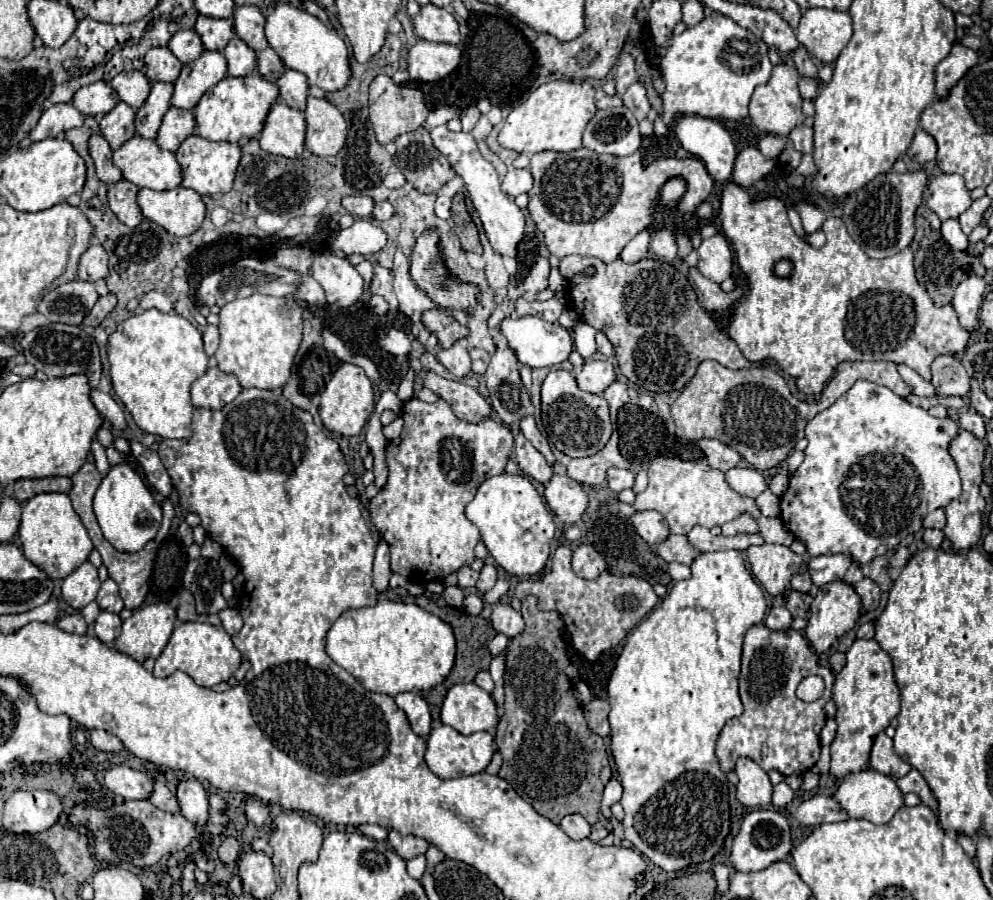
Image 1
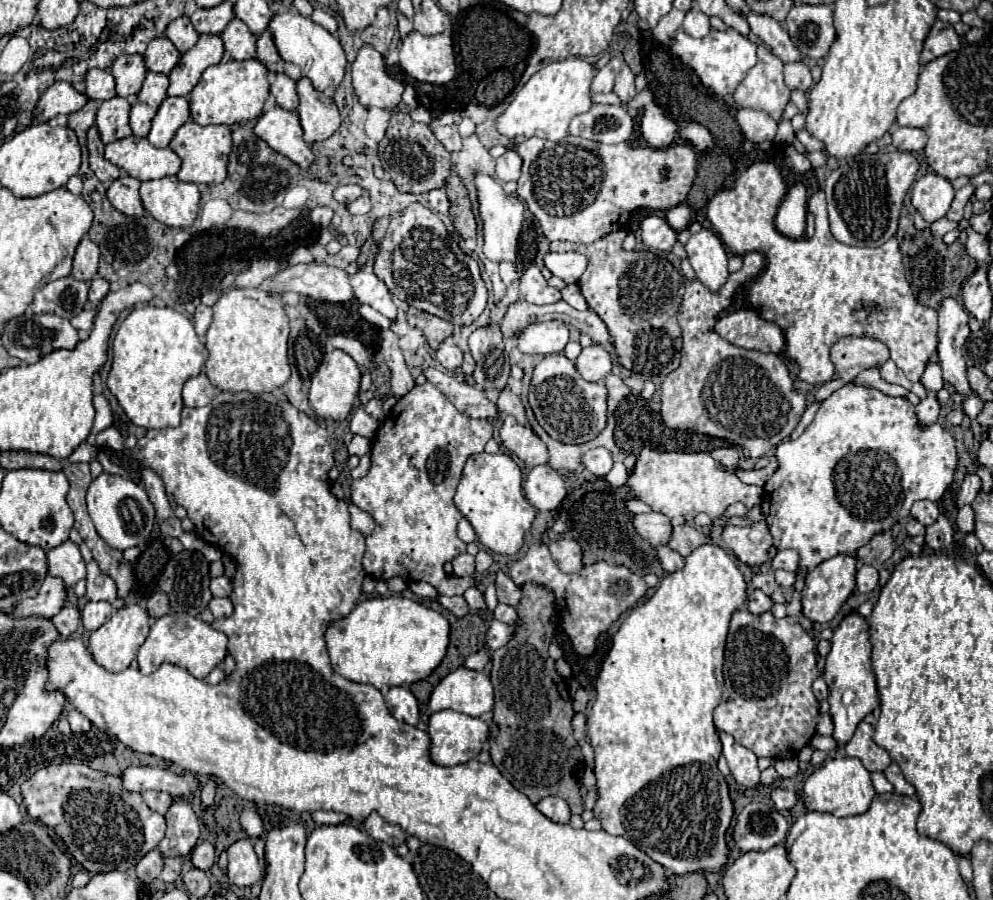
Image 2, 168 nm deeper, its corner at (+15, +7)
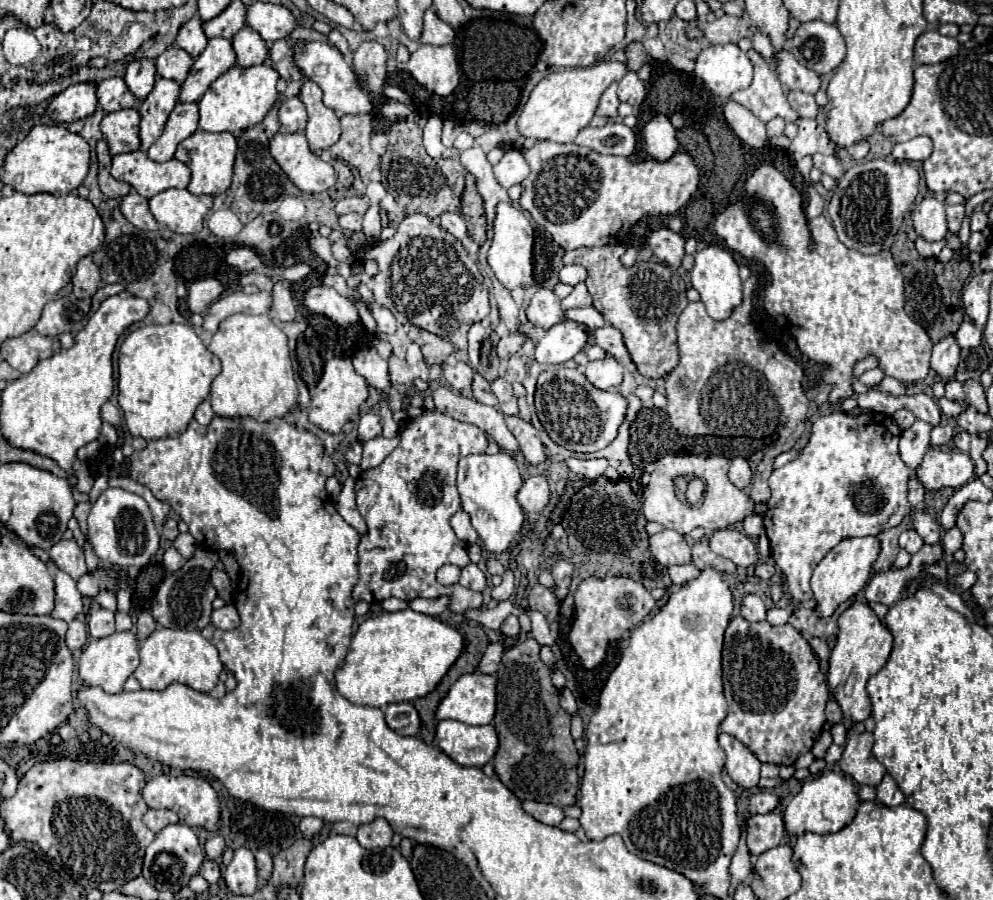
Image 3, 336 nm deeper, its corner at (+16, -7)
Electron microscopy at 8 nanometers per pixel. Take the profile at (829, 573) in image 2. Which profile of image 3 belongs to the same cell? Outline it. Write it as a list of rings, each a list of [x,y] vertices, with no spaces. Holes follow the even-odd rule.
[[[872,536],[866,538],[848,538],[842,540],[836,548],[832,548],[832,552],[828,552],[828,556],[814,568],[812,574],[812,592],[814,592],[814,600],[816,600],[816,610],[820,614],[820,618],[830,618],[832,612],[846,600],[854,598],[856,592],[860,592],[868,578],[870,578],[870,570],[872,570],[872,562],[876,560],[880,552],[878,540]]]

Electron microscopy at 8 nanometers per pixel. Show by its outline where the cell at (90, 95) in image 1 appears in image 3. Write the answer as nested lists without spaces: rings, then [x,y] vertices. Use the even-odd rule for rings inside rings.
[[[108,78],[102,80],[96,86],[96,96],[98,96],[98,106],[108,114],[124,108],[132,108],[138,100],[128,92],[128,86],[124,84],[122,78]]]

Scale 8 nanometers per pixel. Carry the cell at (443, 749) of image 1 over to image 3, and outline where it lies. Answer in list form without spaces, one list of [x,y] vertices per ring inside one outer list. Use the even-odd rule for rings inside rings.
[[[442,720],[436,726],[436,744],[460,766],[482,768],[498,748],[492,724],[470,726],[456,720]]]

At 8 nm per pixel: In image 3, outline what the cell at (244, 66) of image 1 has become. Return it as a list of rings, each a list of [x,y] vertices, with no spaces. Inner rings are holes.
[[[244,26],[232,38],[232,46],[234,46],[240,68],[250,68],[250,66],[262,64],[268,58],[268,46],[260,38],[260,34],[252,32],[252,28],[248,28],[248,26]]]

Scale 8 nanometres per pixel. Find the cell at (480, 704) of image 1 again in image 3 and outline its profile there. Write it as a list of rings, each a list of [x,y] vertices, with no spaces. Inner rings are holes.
[[[480,672],[474,674],[464,674],[460,676],[452,688],[448,690],[448,694],[444,696],[444,700],[440,702],[438,710],[436,710],[436,720],[458,720],[464,724],[490,724],[496,712],[496,678],[494,676],[486,676]]]

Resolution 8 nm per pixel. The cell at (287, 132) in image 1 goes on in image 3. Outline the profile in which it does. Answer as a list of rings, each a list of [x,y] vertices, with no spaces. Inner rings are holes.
[[[280,130],[270,140],[270,154],[286,172],[286,176],[306,194],[318,194],[336,184],[336,172],[310,152],[302,132]]]

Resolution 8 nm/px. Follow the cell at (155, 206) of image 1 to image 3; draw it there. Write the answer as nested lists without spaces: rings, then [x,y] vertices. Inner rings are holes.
[[[170,188],[170,190],[164,190],[156,196],[152,196],[148,204],[150,204],[150,212],[158,224],[168,226],[176,234],[196,234],[202,230],[202,220],[212,206],[212,196],[194,196],[188,190]]]

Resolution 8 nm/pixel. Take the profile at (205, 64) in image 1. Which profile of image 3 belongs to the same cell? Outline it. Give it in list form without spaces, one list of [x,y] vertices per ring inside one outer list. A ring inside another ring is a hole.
[[[212,38],[206,50],[194,60],[188,78],[180,88],[180,102],[198,102],[208,86],[236,64],[232,42],[226,38]]]

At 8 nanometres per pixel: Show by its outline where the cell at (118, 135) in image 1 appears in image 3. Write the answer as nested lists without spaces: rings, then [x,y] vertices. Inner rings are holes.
[[[120,110],[104,116],[104,120],[100,122],[100,130],[108,142],[112,156],[134,152],[140,148],[138,124],[140,114],[136,110]]]

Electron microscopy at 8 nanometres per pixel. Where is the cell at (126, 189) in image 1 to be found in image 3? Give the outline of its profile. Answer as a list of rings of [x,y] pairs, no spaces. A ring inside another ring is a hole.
[[[130,192],[122,198],[120,202],[120,212],[122,216],[136,228],[140,230],[158,230],[158,224],[148,208],[148,200],[142,198],[136,192]]]

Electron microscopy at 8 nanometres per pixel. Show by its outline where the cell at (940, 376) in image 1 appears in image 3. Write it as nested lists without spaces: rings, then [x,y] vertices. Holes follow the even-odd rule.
[[[914,422],[908,430],[902,432],[902,436],[900,436],[900,458],[908,466],[916,468],[920,464],[922,456],[930,448],[930,432],[932,432],[932,426],[928,422]]]

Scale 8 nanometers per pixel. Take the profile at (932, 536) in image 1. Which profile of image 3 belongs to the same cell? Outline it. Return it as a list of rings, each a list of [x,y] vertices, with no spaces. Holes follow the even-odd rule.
[[[906,530],[900,534],[900,548],[908,550],[910,554],[916,554],[920,548],[922,548],[924,540],[918,536],[916,530]]]

